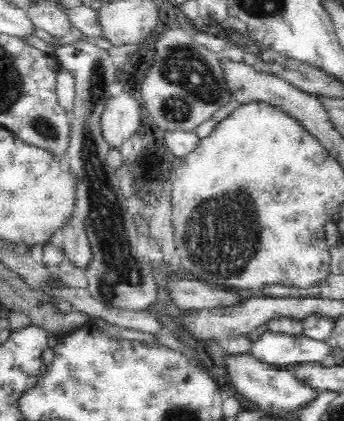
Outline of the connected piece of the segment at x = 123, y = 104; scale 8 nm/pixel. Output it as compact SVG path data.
M125 90L108 100L101 117L101 128L110 146L119 147L142 131L140 115L143 105L139 100L139 95Z

